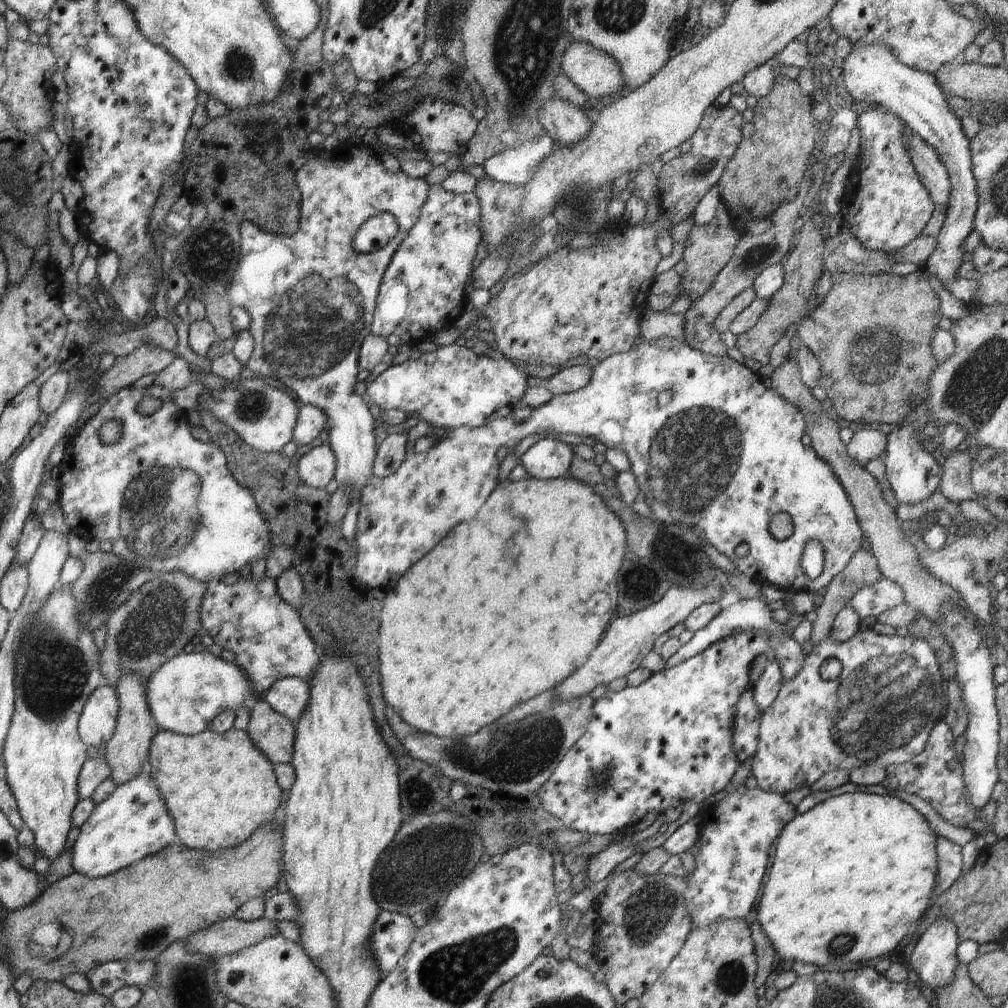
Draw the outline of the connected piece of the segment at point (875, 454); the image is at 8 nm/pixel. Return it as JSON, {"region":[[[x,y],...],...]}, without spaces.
{"region":[[[862,428],[854,433],[847,445],[852,460],[865,466],[869,460],[879,458],[887,447],[887,435],[876,428]]]}

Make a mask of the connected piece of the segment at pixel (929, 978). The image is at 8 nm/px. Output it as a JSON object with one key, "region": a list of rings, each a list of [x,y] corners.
{"region":[[[938,919],[920,936],[911,954],[910,964],[912,964],[914,972],[918,974],[918,978],[922,980],[924,986],[928,984],[936,992],[937,989],[944,988],[953,981],[956,967],[960,962],[956,958],[958,946],[960,946],[960,942],[957,928],[950,919]]]}

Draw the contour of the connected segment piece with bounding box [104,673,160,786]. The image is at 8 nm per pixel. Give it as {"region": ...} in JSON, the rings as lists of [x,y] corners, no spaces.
{"region":[[[134,673],[124,675],[117,684],[116,692],[119,700],[119,715],[114,734],[105,746],[105,761],[110,769],[110,777],[116,785],[124,784],[136,778],[148,768],[149,748],[153,736],[160,730],[158,723],[151,715],[145,695],[146,681],[144,677]]]}

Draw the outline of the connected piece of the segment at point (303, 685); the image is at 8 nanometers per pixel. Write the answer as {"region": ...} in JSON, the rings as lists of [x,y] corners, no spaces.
{"region":[[[300,677],[277,680],[262,696],[270,706],[296,722],[305,711],[310,693],[309,684]]]}

